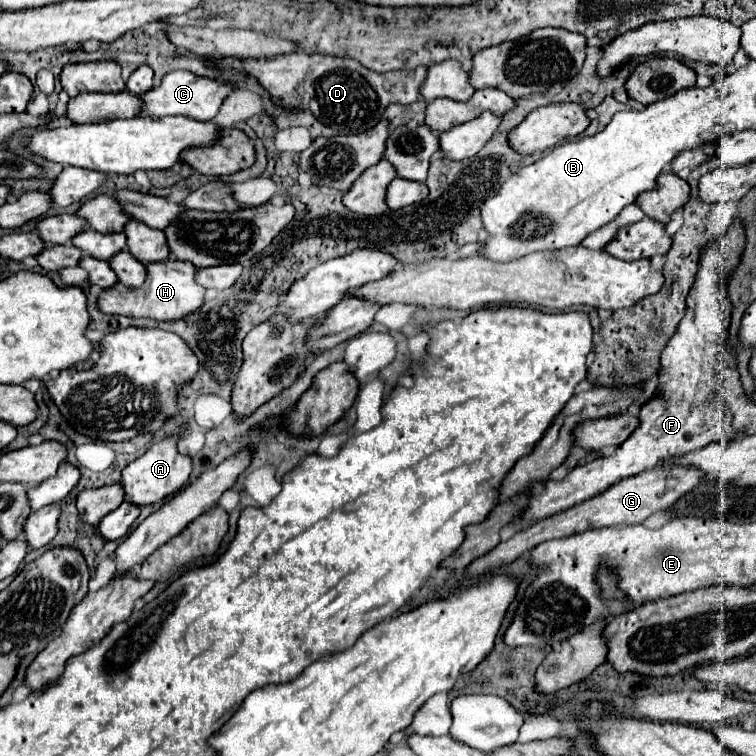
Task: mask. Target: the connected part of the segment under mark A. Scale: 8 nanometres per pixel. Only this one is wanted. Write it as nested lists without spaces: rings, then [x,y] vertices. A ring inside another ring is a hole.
[[[175,430],[171,436],[163,438],[161,442],[155,442],[143,456],[139,456],[137,460],[129,462],[123,468],[123,488],[133,504],[137,504],[137,506],[153,504],[157,500],[171,496],[173,492],[181,490],[185,486],[185,482],[191,474],[191,458],[177,450],[181,434],[183,434],[183,430]]]

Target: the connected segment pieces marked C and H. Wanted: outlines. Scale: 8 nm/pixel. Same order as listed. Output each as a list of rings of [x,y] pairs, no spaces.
[[[173,70],[169,74],[165,74],[161,78],[161,82],[157,86],[153,86],[149,92],[145,92],[141,96],[143,100],[143,108],[137,114],[139,118],[149,116],[149,118],[163,118],[163,116],[187,116],[193,120],[213,120],[215,114],[219,112],[219,106],[223,104],[225,96],[233,92],[229,84],[223,84],[219,80],[211,80],[211,78],[199,78],[187,70]]]
[[[161,260],[145,264],[147,278],[145,284],[137,288],[127,288],[121,284],[115,284],[111,288],[105,288],[99,298],[97,306],[105,314],[121,314],[121,316],[133,316],[133,318],[153,318],[153,320],[179,320],[197,310],[203,304],[205,288],[195,284],[195,266],[181,260]]]

